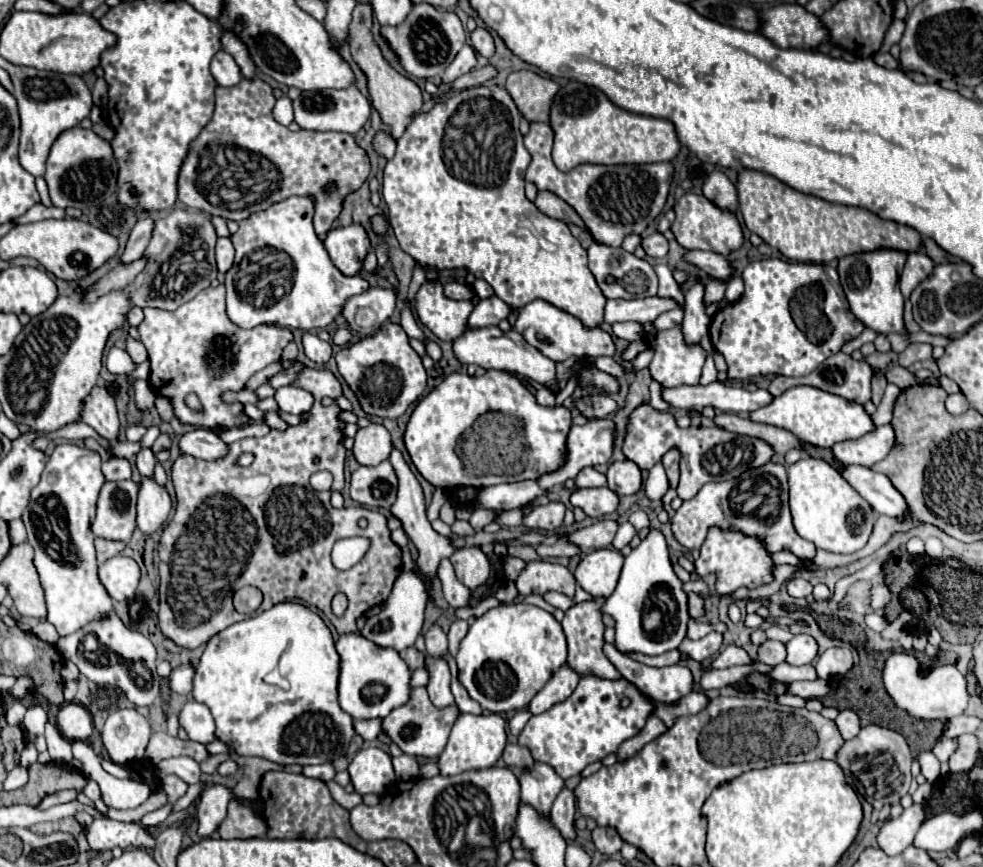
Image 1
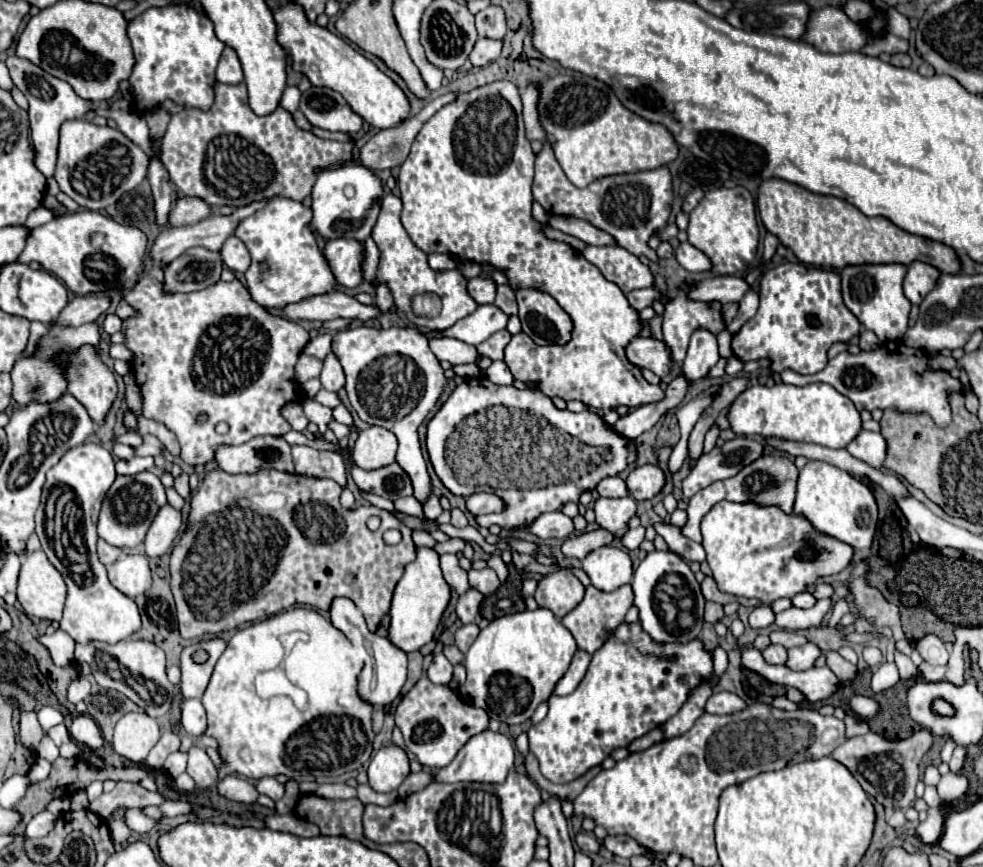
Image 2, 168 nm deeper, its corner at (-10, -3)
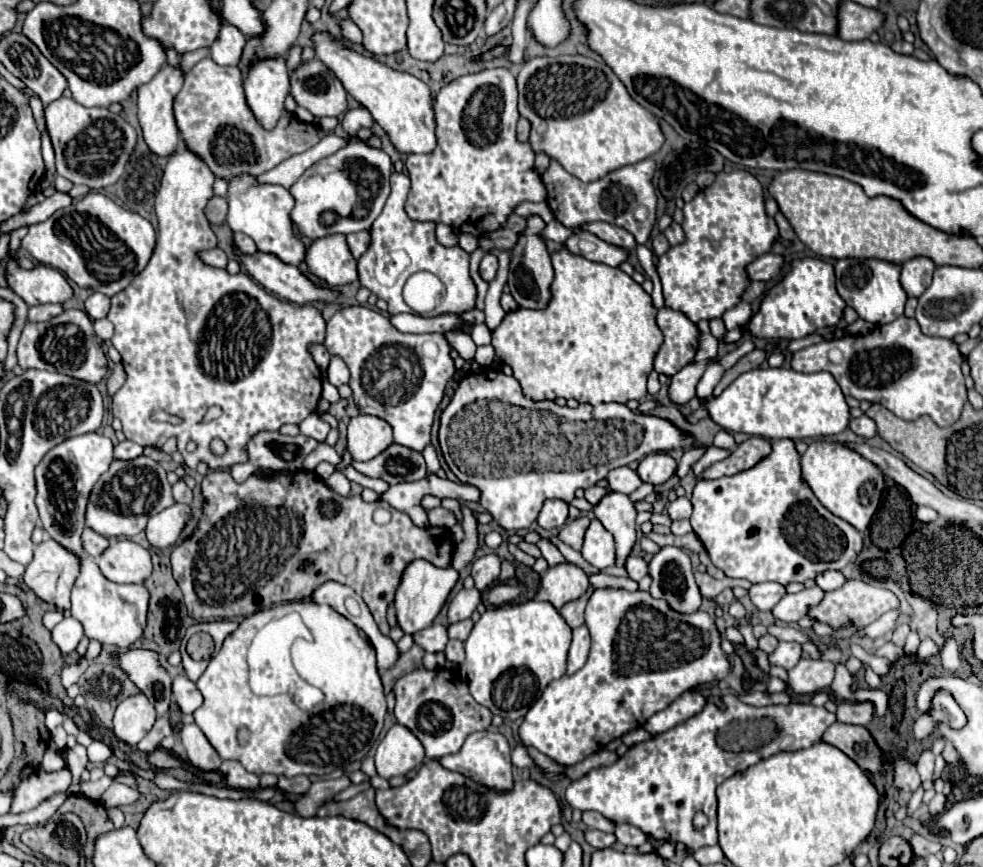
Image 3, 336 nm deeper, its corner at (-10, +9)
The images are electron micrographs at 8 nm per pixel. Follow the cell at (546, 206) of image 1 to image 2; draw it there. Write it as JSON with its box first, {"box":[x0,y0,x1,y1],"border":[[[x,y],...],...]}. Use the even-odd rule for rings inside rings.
{"box":[549,214,615,246],"border":[[[553,214],[553,216],[549,216],[549,226],[557,228],[565,234],[577,236],[579,240],[583,240],[587,244],[593,244],[593,246],[611,246],[611,244],[615,244],[613,236],[595,228],[587,220],[581,220],[581,218],[575,218],[575,216],[557,216],[557,214]]]}

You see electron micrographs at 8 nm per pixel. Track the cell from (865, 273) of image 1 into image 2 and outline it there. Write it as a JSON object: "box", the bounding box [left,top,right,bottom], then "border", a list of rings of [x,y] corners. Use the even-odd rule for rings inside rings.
{"box":[841,264,911,343],"border":[[[863,264],[845,266],[841,270],[845,306],[859,318],[859,322],[867,330],[873,330],[882,343],[899,340],[907,332],[911,302],[903,294],[905,272],[907,272],[905,264]]]}

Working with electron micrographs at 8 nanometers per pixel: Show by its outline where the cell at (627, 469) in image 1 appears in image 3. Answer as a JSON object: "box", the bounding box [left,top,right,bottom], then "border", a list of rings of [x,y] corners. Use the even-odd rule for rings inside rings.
{"box":[639,454,677,484],"border":[[[649,454],[639,462],[639,478],[649,484],[667,482],[677,470],[677,462],[669,454]]]}

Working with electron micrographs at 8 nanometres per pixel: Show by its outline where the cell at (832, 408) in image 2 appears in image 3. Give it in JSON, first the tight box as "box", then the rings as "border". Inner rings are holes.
{"box":[701,368,849,440],"border":[[[755,368],[743,372],[719,396],[703,398],[701,406],[707,408],[709,418],[723,430],[745,432],[749,436],[763,436],[765,440],[777,440],[777,438],[805,440],[805,438],[833,436],[843,432],[849,426],[849,406],[845,402],[839,384],[833,380],[833,376],[829,376],[829,372],[801,374],[791,368]]]}

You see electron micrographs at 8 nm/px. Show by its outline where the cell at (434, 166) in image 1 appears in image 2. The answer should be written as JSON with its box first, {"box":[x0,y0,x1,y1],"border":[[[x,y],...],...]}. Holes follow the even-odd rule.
{"box":[397,80,665,410],"border":[[[501,80],[465,92],[423,124],[411,146],[411,154],[401,164],[397,176],[397,186],[403,200],[401,224],[405,226],[413,244],[425,254],[453,254],[467,262],[491,264],[505,274],[513,290],[541,288],[543,292],[551,294],[571,316],[577,338],[571,338],[565,350],[537,346],[524,332],[512,336],[505,348],[505,364],[517,380],[537,382],[539,390],[549,398],[559,396],[563,400],[581,400],[585,406],[597,410],[611,410],[617,406],[637,408],[643,404],[661,402],[665,398],[665,390],[649,384],[641,376],[639,368],[629,364],[623,352],[641,330],[639,314],[629,306],[625,294],[613,282],[603,278],[597,266],[589,264],[589,260],[585,260],[585,256],[581,256],[569,244],[549,240],[543,232],[545,226],[533,218],[533,162],[535,154],[525,136],[517,86]]]}

